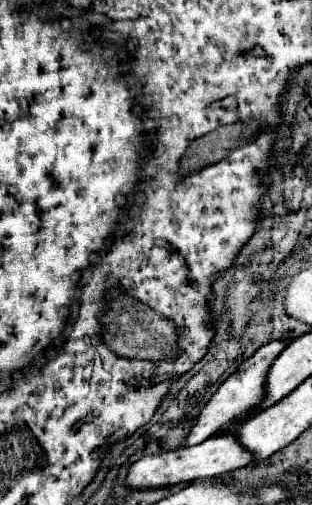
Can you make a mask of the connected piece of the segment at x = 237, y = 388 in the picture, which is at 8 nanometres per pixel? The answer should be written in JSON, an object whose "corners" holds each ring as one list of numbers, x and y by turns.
{"corners":[[271,341,271,343,263,345,263,347,259,347,253,357,249,357,247,361,243,361,239,365,239,369,233,375,229,375,219,385,219,389,215,391,215,395,209,399,209,403,205,403,205,407,201,409,201,413,195,419,193,427,189,429,189,435,185,437,183,447,191,447,191,445,197,445,197,443,203,443,207,437,215,435,219,429,223,429,233,419,245,417,261,401,263,389,265,389,265,375,269,371,269,365,281,353,281,349,285,349,285,345,287,345,287,341]]}

